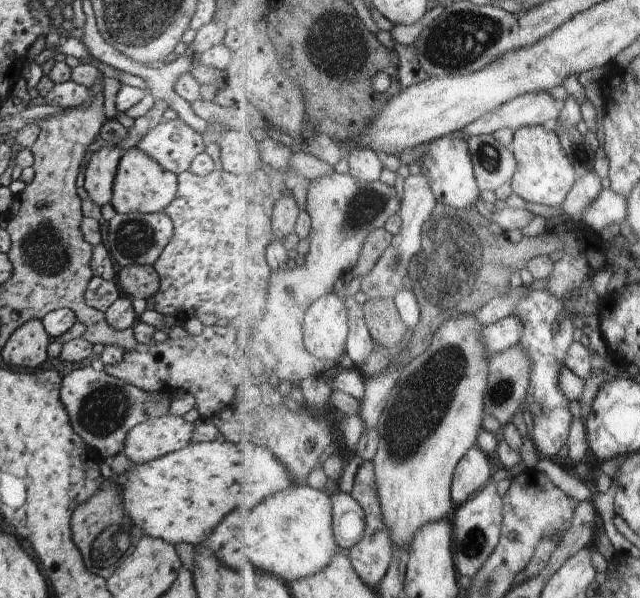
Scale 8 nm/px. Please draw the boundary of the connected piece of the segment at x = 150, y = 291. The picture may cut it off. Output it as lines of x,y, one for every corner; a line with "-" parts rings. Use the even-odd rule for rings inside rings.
133,265
118,268
118,287
121,292
134,299
151,298
159,291
160,280
154,265

